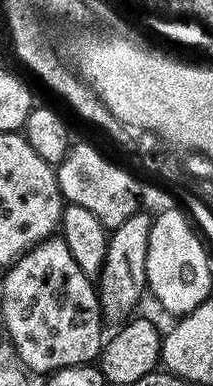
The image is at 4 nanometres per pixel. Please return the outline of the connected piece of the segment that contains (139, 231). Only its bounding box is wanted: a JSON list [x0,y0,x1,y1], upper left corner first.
[97,210,152,322]

